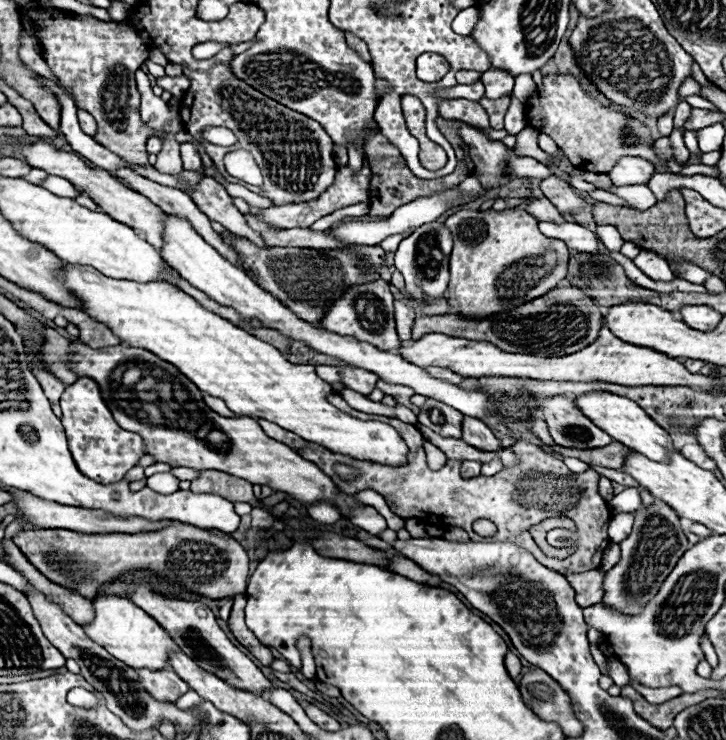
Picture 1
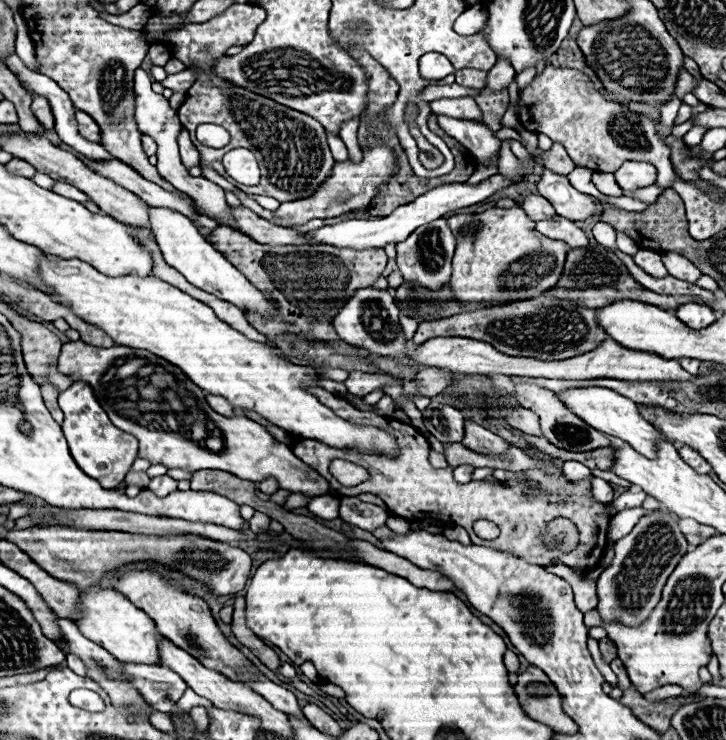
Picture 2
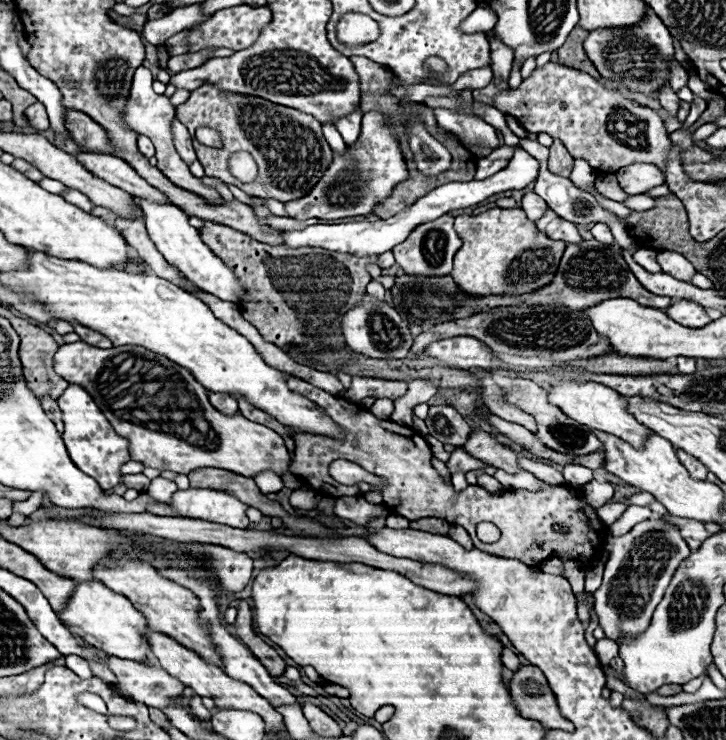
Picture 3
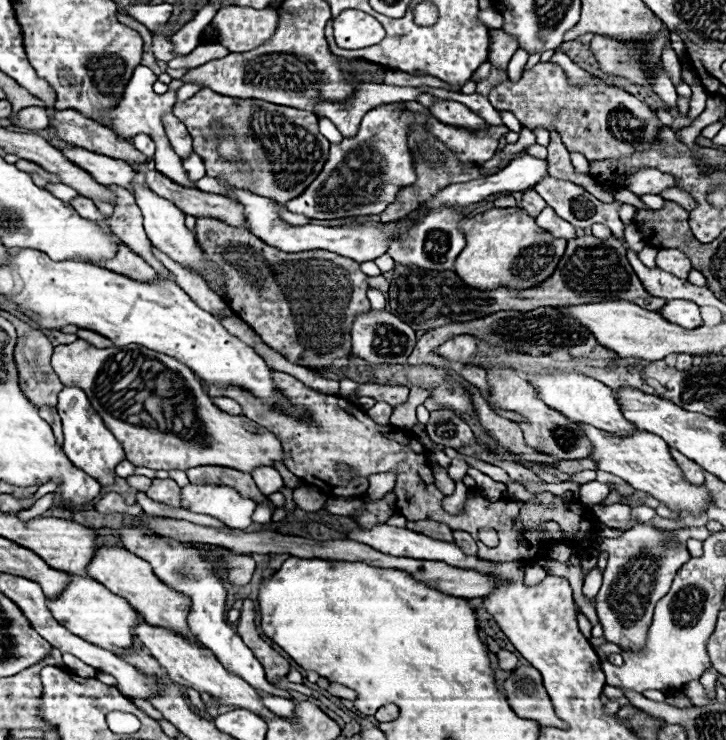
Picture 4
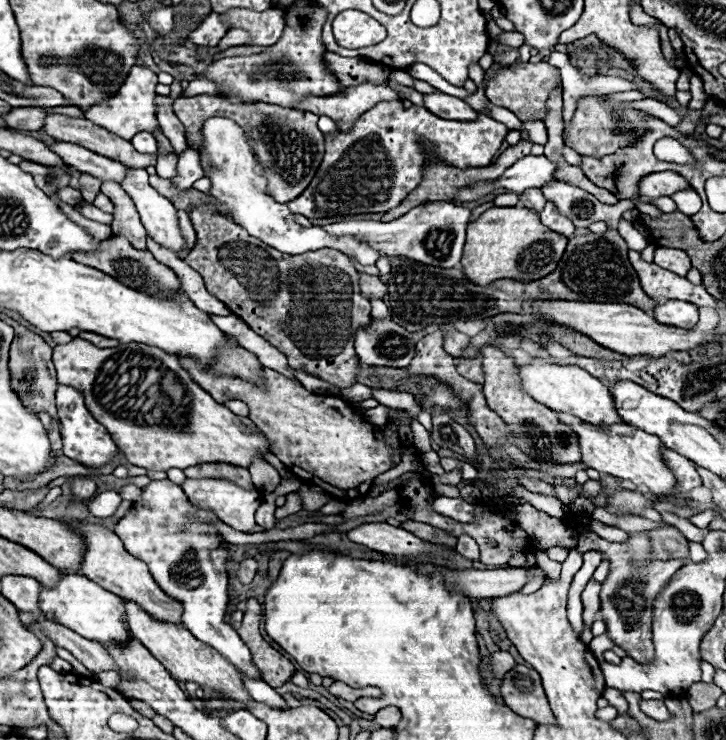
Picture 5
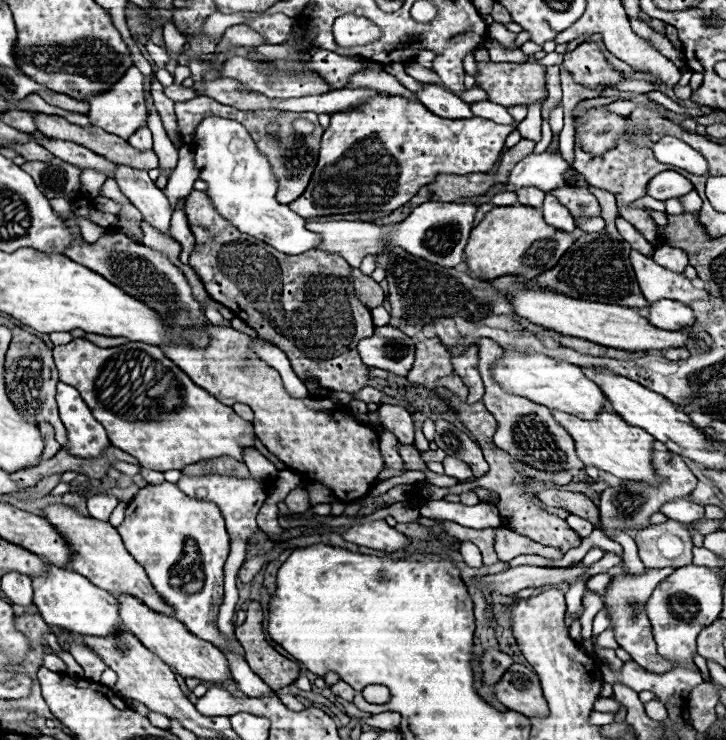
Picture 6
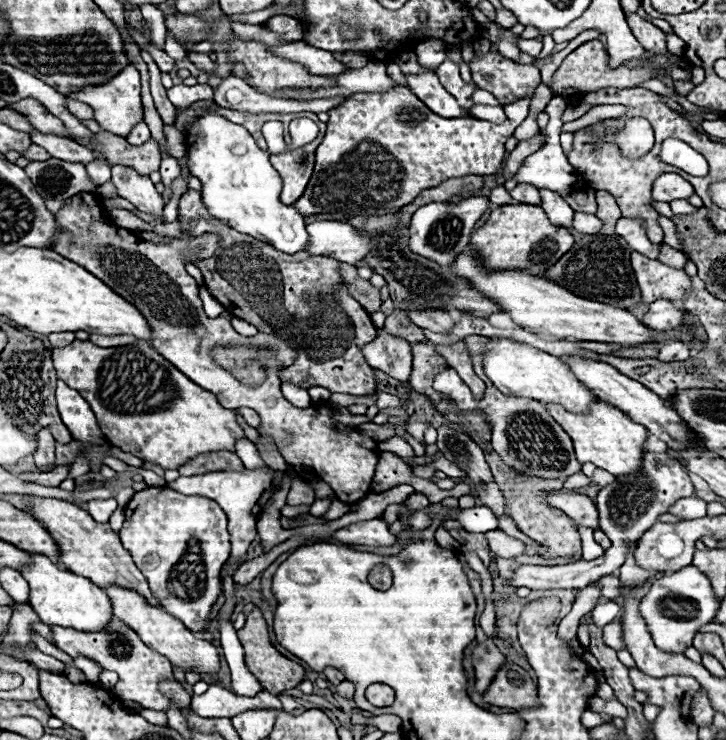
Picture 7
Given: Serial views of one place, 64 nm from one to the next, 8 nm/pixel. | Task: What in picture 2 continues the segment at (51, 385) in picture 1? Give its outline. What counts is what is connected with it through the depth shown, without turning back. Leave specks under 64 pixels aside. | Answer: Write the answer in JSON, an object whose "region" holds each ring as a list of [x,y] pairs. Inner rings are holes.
{"region":[[[44,384],[42,386],[42,398],[44,398],[44,404],[48,406],[48,410],[52,412],[52,416],[56,418],[56,422],[62,422],[62,412],[58,408],[58,392],[54,386],[50,384]]]}

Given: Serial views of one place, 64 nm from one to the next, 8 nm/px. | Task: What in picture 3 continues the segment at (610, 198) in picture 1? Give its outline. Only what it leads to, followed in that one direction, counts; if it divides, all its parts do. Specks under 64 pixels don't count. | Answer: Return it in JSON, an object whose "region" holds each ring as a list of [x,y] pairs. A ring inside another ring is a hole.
{"region":[[[639,194],[630,196],[628,200],[622,203],[633,211],[645,211],[655,206],[655,200],[655,198],[650,198],[646,194]]]}

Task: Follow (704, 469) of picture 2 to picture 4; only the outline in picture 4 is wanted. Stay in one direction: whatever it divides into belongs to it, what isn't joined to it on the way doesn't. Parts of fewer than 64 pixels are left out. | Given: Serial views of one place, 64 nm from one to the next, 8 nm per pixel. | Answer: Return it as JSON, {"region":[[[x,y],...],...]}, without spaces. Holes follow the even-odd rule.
{"region":[[[670,450],[670,454],[672,454],[672,458],[676,458],[676,462],[678,462],[678,466],[680,466],[682,474],[688,478],[688,482],[692,482],[694,486],[702,486],[702,482],[704,482],[702,468],[700,468],[696,462],[688,460],[688,458],[686,458],[684,454],[680,454],[680,452]]]}

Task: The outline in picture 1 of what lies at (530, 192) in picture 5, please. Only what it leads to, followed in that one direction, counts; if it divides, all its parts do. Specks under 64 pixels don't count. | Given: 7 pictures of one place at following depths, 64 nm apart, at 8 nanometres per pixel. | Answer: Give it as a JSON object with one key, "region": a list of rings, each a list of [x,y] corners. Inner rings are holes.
{"region":[[[546,198],[530,200],[526,212],[532,214],[536,220],[548,220],[548,222],[562,222],[564,220],[564,216]]]}

